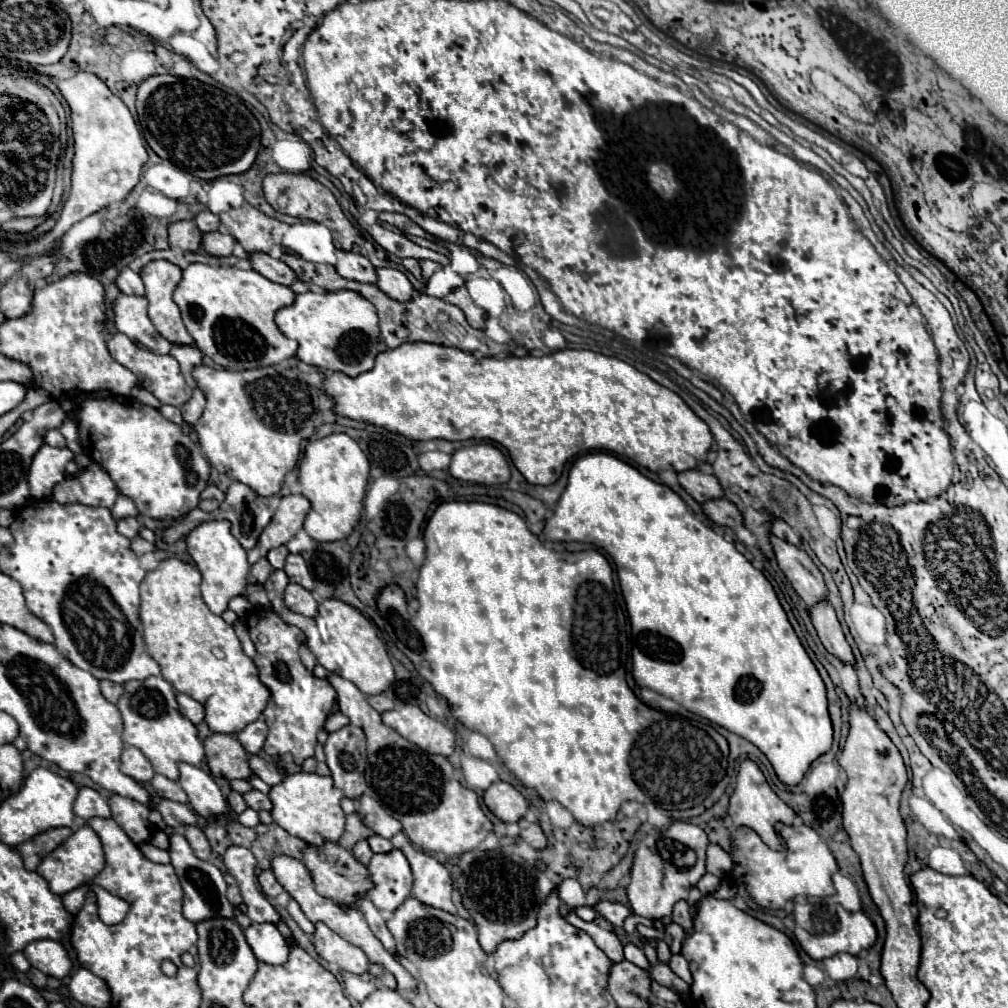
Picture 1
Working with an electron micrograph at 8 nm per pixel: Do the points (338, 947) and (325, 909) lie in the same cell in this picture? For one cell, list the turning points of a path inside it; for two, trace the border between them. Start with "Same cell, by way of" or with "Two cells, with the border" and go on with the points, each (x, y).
Two cells, with the border (315, 925), (318, 922), (323, 922), (326, 926), (329, 926), (336, 934), (345, 938), (350, 944), (358, 946), (371, 963)

